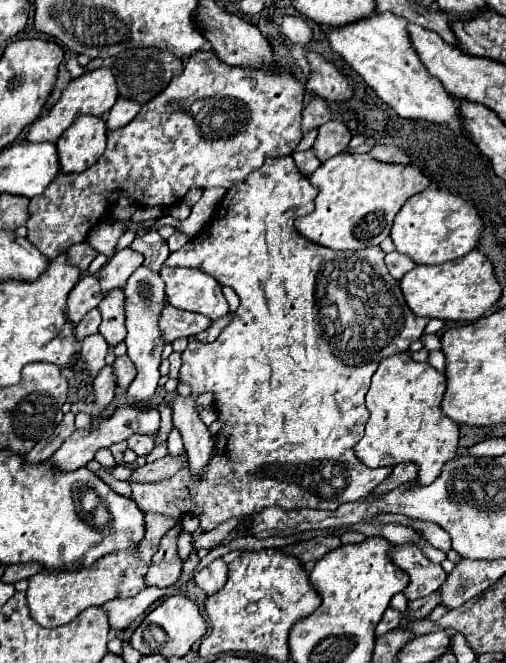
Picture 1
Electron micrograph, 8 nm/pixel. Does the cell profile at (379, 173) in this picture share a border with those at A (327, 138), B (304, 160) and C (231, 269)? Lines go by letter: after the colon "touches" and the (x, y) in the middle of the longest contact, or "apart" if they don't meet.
A: touches (333, 156)
B: touches (315, 169)
C: touches (320, 243)

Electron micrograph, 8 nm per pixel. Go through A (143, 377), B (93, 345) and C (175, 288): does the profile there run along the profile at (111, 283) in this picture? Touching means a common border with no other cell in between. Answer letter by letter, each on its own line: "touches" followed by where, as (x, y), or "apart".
A: touches (131, 275)
B: apart
C: apart

